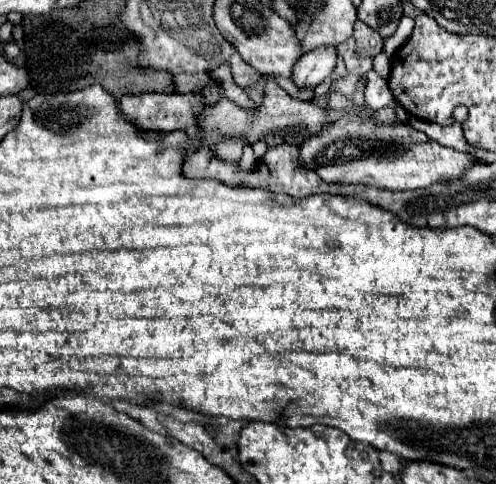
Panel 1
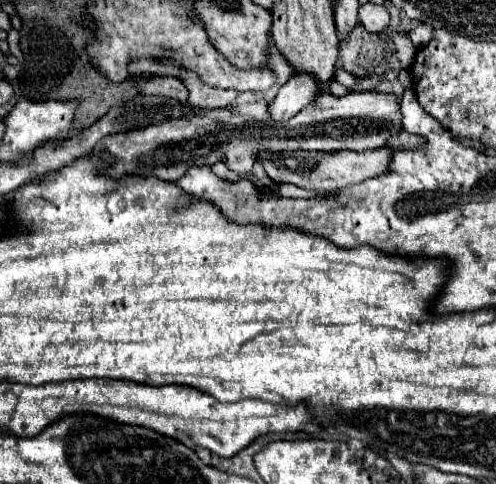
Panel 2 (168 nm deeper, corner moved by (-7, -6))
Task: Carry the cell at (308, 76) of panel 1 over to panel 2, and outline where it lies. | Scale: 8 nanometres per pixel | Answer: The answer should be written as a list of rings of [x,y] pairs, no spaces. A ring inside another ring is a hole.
[[[296,73],[292,75],[278,91],[278,95],[270,103],[270,113],[276,121],[288,121],[300,109],[304,109],[318,95],[320,85],[314,81],[312,73]]]

